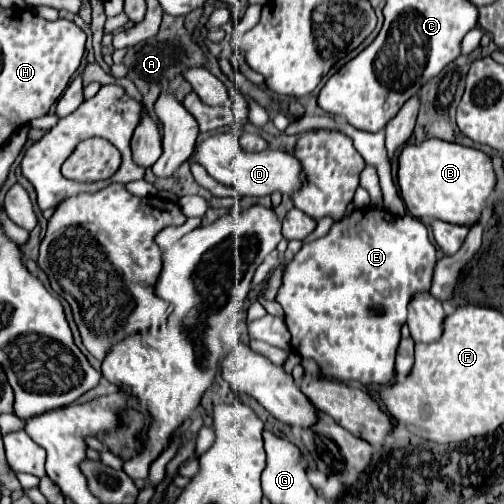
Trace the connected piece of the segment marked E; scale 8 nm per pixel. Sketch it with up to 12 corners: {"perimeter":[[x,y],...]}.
{"perimeter":[[352,210],[278,290],[320,376],[386,386],[438,252],[406,214]]}

